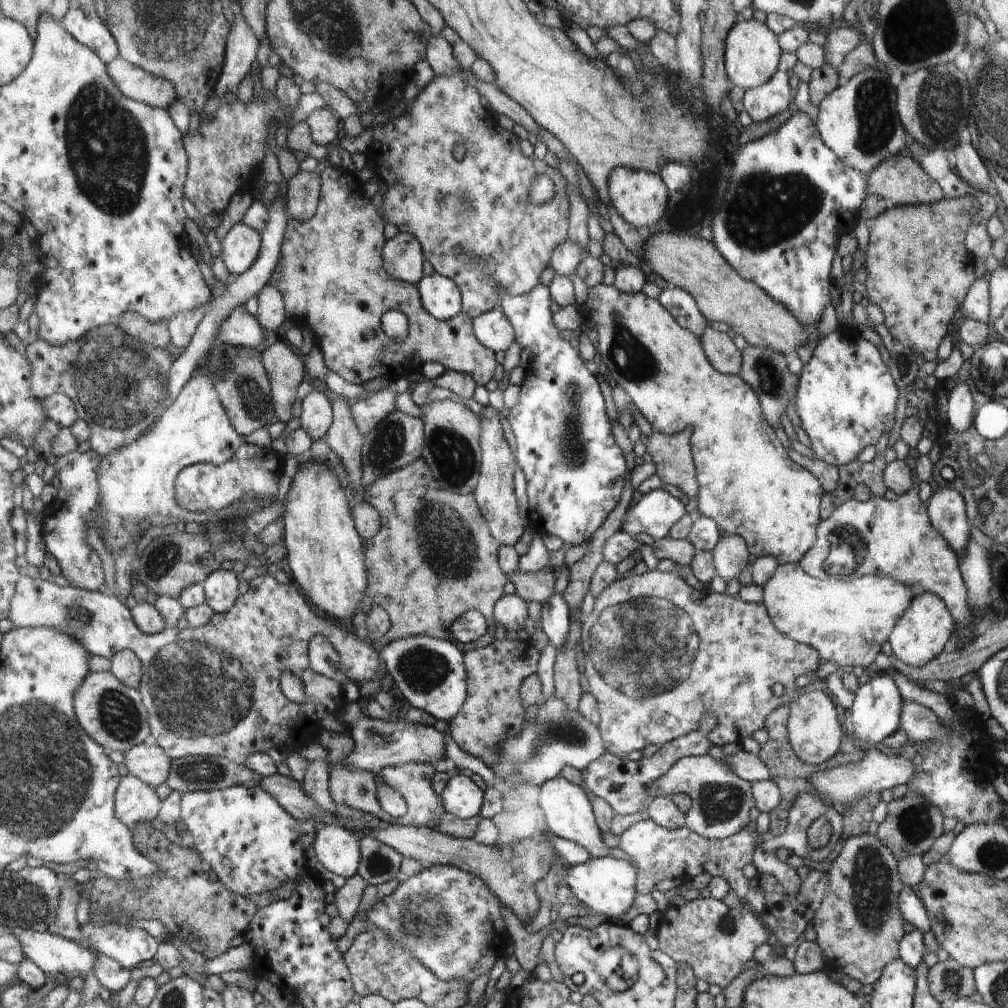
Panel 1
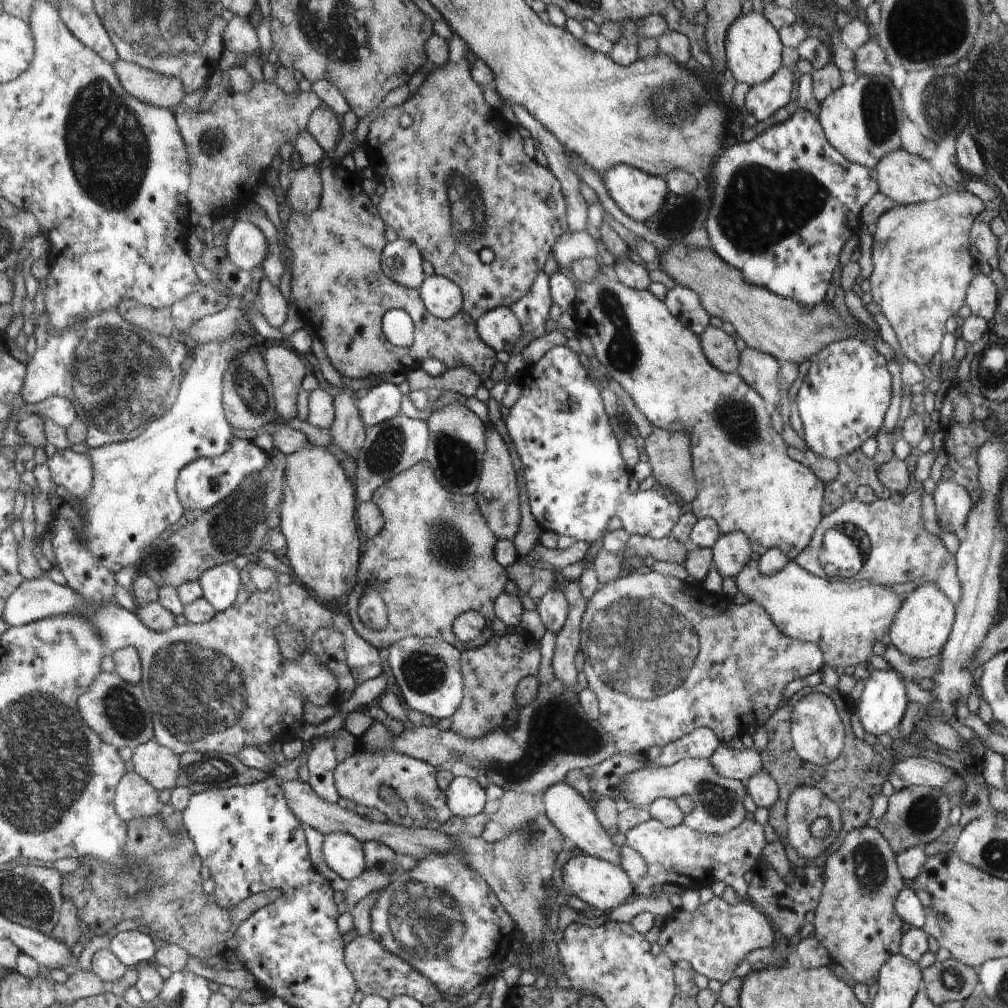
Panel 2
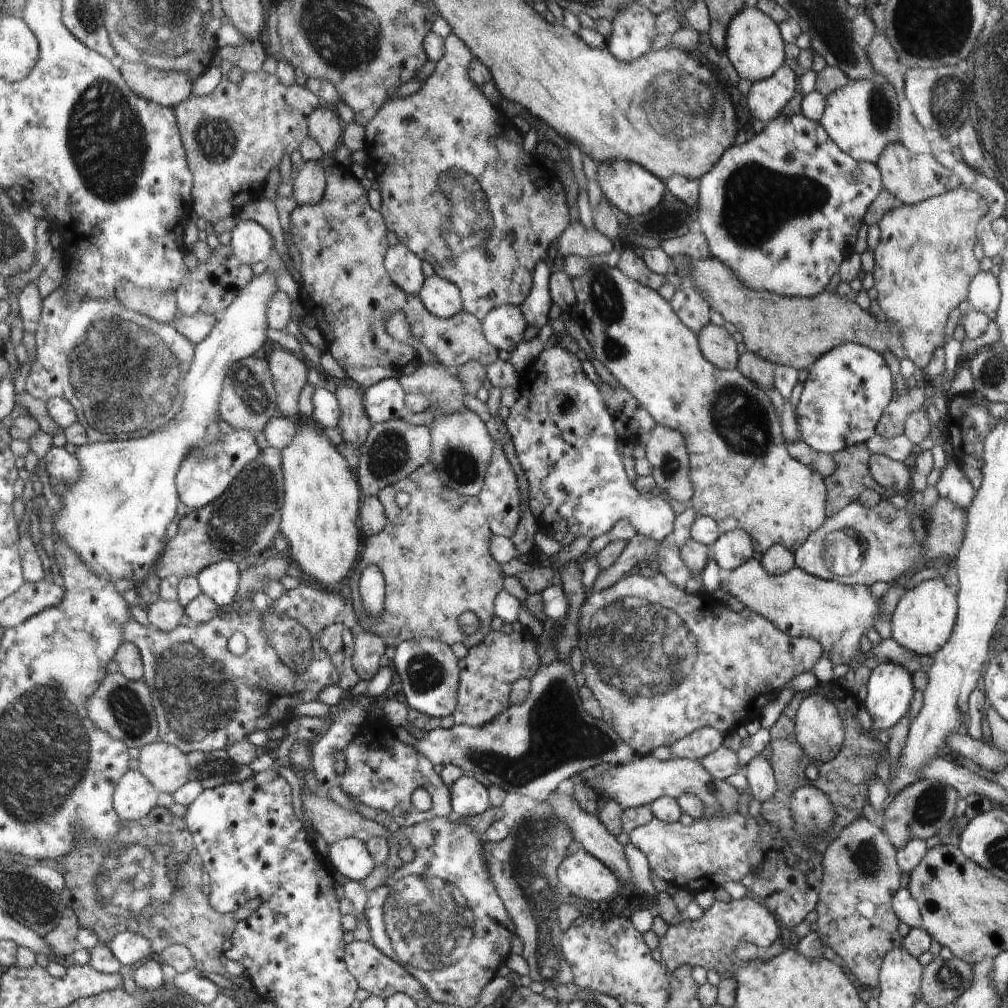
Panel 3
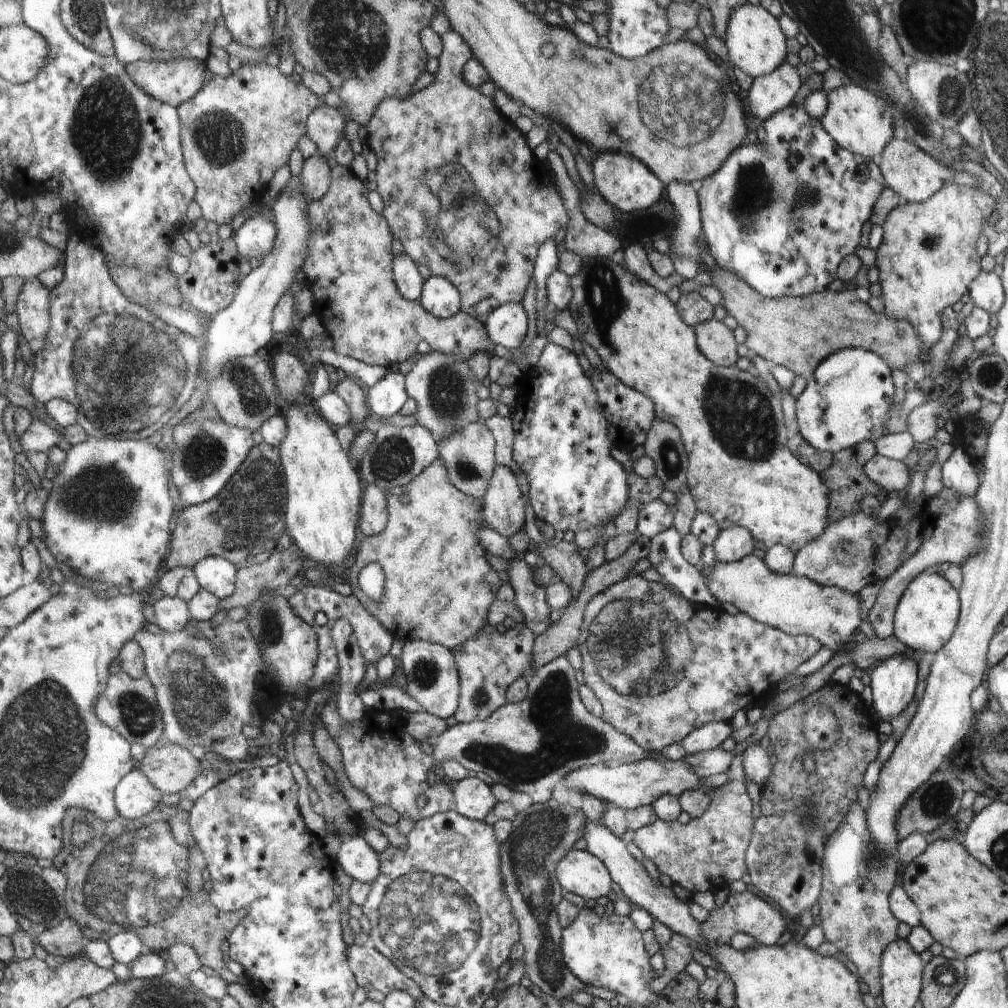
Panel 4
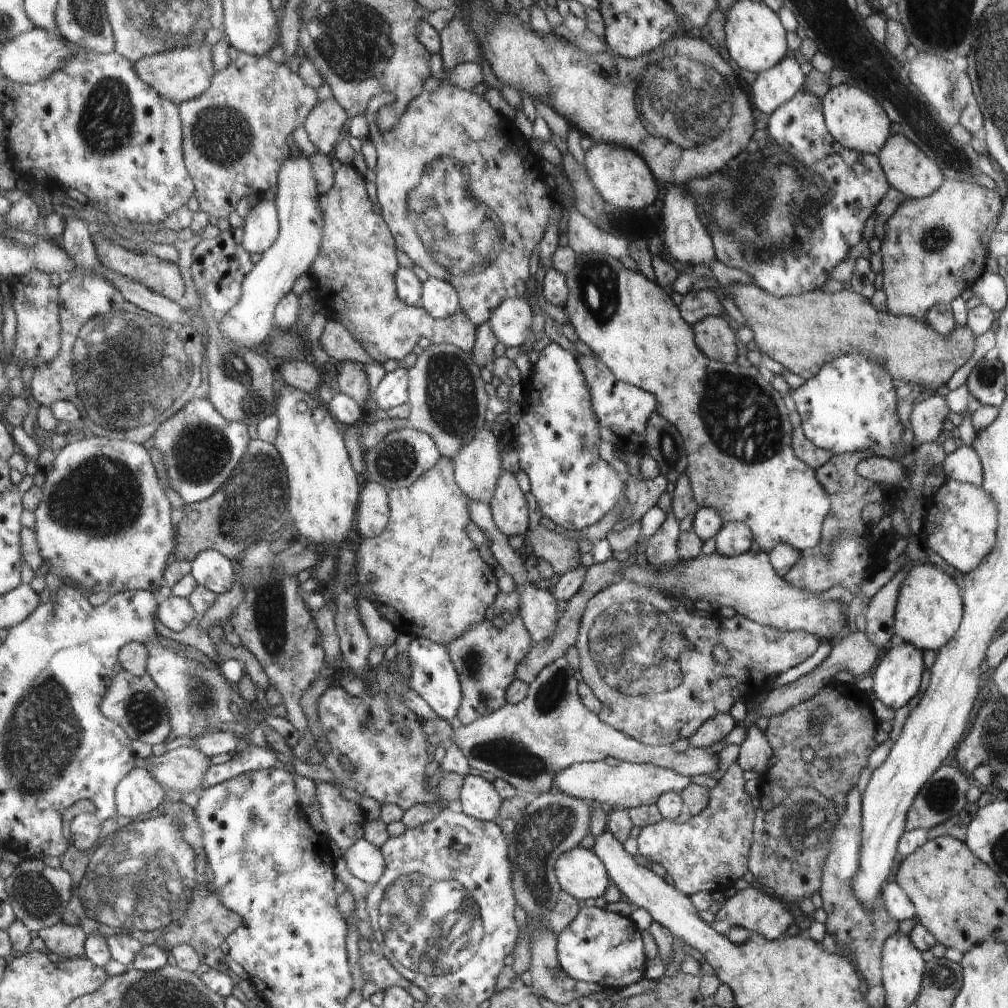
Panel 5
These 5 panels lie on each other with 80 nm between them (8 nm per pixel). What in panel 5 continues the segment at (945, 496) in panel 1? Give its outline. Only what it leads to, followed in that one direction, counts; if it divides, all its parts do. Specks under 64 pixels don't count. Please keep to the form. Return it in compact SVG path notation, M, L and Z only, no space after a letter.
M972 446L958 447L946 456L941 464L948 480L970 483L974 486L981 486L983 483L983 466Z

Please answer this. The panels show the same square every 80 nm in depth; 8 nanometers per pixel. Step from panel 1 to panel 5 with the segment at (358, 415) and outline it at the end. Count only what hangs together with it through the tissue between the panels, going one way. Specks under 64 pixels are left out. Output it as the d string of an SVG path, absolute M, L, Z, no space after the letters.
M403 366L386 373L373 391L375 392L374 408L381 415L389 408L408 402L409 371Z

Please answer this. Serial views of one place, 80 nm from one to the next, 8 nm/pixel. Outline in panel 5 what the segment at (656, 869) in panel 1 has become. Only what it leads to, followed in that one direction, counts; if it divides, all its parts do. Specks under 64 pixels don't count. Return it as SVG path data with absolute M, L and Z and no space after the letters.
M737 761L733 762L716 785L709 789L709 805L700 814L692 815L684 823L676 823L670 819L648 825L642 828L636 842L638 852L647 858L649 862L658 862L664 866L667 874L672 877L673 885L685 895L692 895L700 890L713 893L724 892L724 888L733 890L736 880L740 880L746 874L746 860L750 858L753 844L754 808L750 804L748 792L744 794L744 778Z

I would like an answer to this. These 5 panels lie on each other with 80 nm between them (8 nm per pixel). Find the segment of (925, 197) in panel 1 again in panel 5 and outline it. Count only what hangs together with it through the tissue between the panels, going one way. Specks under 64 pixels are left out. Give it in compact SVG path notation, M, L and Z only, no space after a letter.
M898 134L890 136L885 142L884 148L876 154L885 167L886 178L890 181L890 186L899 190L906 199L921 199L936 193L944 184L945 173L941 167L930 159L928 155L916 143L910 142L905 135Z

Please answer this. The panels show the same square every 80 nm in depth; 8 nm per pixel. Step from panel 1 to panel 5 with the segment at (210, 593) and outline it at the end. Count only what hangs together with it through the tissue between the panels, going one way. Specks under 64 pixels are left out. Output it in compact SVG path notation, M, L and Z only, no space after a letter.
M206 549L193 560L193 573L200 585L218 594L229 593L234 588L235 562L223 552Z

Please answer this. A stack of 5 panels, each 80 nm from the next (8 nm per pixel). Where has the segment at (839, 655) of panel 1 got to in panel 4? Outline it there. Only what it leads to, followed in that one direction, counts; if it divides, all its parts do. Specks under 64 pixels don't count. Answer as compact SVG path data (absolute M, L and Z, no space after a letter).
M749 554L740 561L725 563L716 561L708 570L702 570L704 580L709 588L710 594L720 603L730 602L750 618L764 623L768 626L780 629L789 635L813 636L821 642L822 646L830 648L835 653L842 650L854 636L854 632L860 626L860 608L858 598L852 593L843 591L838 587L821 586L812 579L798 577L792 573L788 575L776 574L764 559Z

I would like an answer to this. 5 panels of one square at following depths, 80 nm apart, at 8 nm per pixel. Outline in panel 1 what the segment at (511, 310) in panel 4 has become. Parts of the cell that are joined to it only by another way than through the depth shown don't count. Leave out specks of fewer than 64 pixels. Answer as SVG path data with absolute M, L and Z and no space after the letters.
M494 308L473 318L475 337L490 350L506 352L514 342L514 328L502 309Z

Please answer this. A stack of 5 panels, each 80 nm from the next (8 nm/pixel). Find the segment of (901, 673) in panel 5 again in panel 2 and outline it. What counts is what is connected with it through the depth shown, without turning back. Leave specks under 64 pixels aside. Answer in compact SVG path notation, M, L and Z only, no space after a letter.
M894 669L871 670L871 675L866 680L864 691L857 695L852 711L860 718L865 732L880 736L900 725L908 706L908 694L903 679Z

